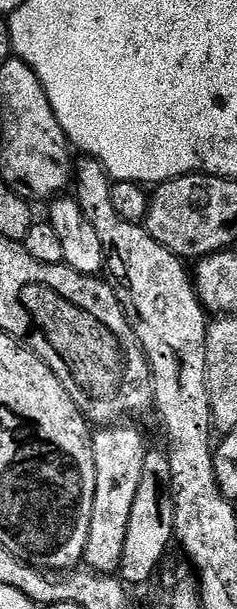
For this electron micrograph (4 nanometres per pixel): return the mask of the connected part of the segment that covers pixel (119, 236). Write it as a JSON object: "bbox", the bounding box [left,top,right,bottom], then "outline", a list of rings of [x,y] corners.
{"bbox":[73,155,209,436],"outline":[[[89,155],[79,159],[73,164],[73,198],[81,206],[89,226],[97,230],[97,238],[101,238],[106,275],[131,323],[133,334],[137,334],[147,355],[155,408],[165,423],[175,423],[176,430],[187,436],[197,431],[199,424],[187,413],[183,392],[203,394],[207,390],[209,313],[195,293],[188,265],[154,240],[143,224],[125,222],[125,218],[113,210],[113,181],[103,169],[103,163]]]}

